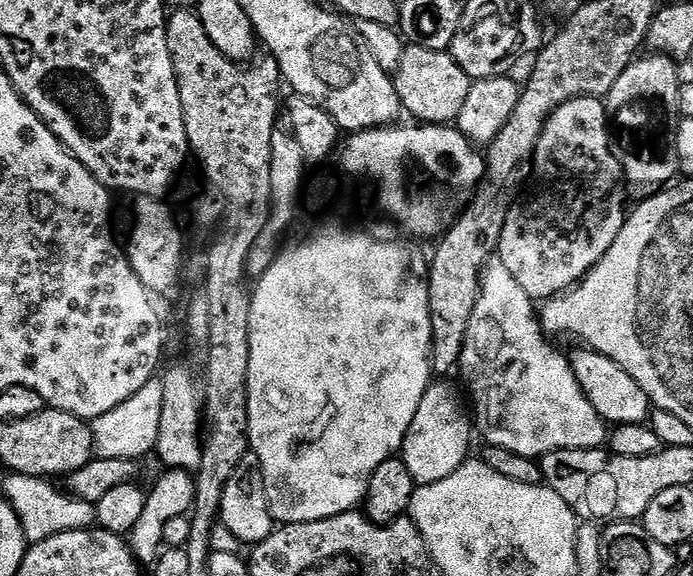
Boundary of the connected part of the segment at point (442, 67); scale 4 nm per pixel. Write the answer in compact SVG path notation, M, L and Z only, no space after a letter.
M405 47L404 57L400 63L400 69L394 73L396 82L396 93L400 99L400 107L405 113L413 116L413 121L422 124L442 124L451 125L462 114L462 106L466 103L466 98L470 95L474 81L454 62L451 51L438 52L436 50L426 50L425 48Z

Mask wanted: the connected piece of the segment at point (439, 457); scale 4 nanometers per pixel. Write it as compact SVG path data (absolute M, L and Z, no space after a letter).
M429 383L426 394L418 406L418 414L414 414L414 422L410 422L410 430L406 434L402 449L402 459L406 470L412 475L413 481L417 485L433 484L434 482L442 482L442 478L450 478L450 474L454 474L454 470L463 466L464 461L470 456L470 452L468 452L469 413L468 416L464 413L464 408L460 405L460 400L450 385L436 383Z

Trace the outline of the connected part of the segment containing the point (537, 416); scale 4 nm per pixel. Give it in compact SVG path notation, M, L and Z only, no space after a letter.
M498 258L489 260L484 265L484 269L480 271L480 293L478 294L478 302L474 306L474 314L470 314L470 326L466 330L466 342L462 346L458 373L460 372L461 378L464 379L464 384L468 387L469 394L472 395L472 404L476 407L476 416L474 412L475 427L476 424L480 427L480 432L484 435L486 443L493 444L494 447L501 448L502 451L509 452L512 456L543 458L546 454L558 450L600 448L603 445L603 440L605 443L609 439L610 432L606 427L606 421L598 414L598 410L594 410L594 406L586 398L582 386L578 386L578 378L574 378L571 359L567 355L563 356L562 353L555 352L550 343L552 342L546 337L538 319L537 305L528 297L526 290L522 290L522 286L518 286L518 281L514 279L510 274L510 269L501 260Z

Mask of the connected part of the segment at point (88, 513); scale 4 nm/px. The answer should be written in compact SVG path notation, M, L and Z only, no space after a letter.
M15 474L7 478L9 480L4 484L2 496L15 510L20 525L24 527L25 541L29 545L41 544L42 541L59 532L73 532L79 528L88 530L96 524L95 507L85 503L84 500L77 500L71 494L65 494L63 491L56 492L55 486L52 485L55 483L51 479Z

